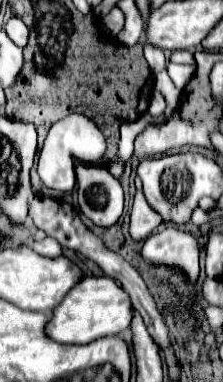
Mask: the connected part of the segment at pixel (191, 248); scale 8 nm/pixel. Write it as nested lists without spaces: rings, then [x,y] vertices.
[[[166,224],[166,228],[154,236],[148,236],[142,248],[142,258],[152,266],[164,266],[170,270],[180,270],[186,280],[194,286],[198,284],[198,240],[186,234],[176,224]]]

